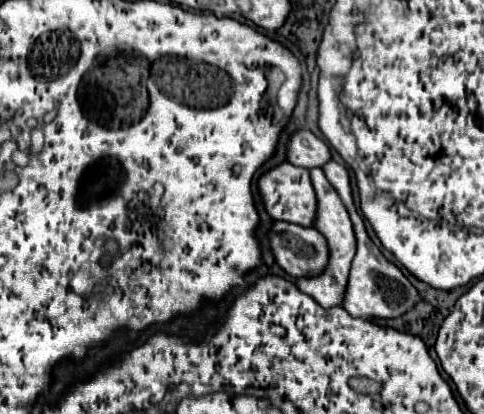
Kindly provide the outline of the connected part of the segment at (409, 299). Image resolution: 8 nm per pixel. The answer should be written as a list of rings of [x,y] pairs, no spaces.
[[[330,160],[322,166],[326,178],[330,180],[330,184],[336,188],[338,196],[342,198],[342,202],[346,204],[346,210],[350,214],[352,226],[354,226],[354,236],[356,236],[356,256],[352,260],[350,266],[350,276],[348,276],[348,286],[344,292],[344,308],[348,310],[350,316],[362,316],[362,318],[396,318],[404,312],[408,312],[414,302],[418,300],[418,292],[416,288],[410,284],[410,280],[400,272],[400,268],[396,268],[394,264],[390,264],[382,252],[376,248],[376,244],[372,244],[372,240],[366,234],[362,216],[358,214],[354,200],[352,200],[352,190],[350,190],[350,178],[344,166],[340,166],[338,162]]]

